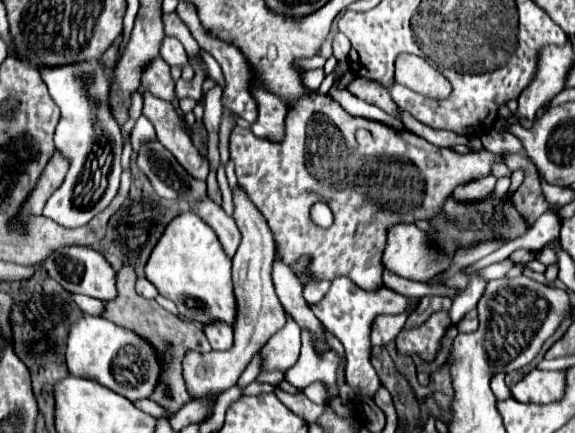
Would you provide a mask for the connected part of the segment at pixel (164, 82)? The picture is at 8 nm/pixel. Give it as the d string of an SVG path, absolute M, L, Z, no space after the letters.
M158 58L154 60L154 64L150 64L150 68L146 68L146 72L142 72L142 90L168 100L174 104L174 108L178 110L178 114L182 116L182 110L178 108L178 102L174 102L174 80L170 76L170 66Z

